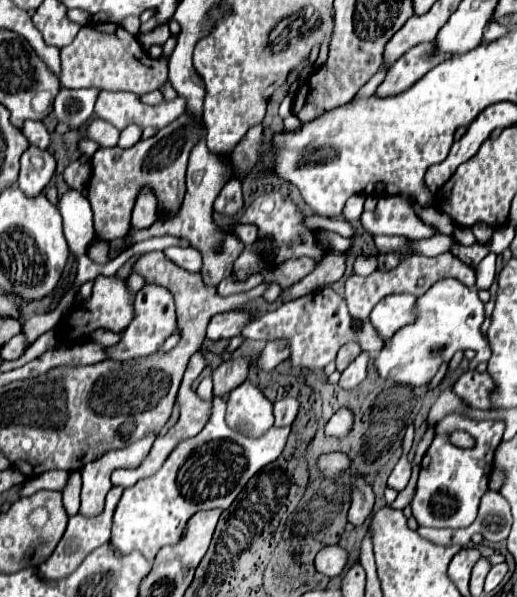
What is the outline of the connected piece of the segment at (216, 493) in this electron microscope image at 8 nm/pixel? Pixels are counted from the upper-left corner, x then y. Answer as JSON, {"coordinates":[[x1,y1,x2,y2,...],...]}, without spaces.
{"coordinates":[[214,397,210,419,204,429,196,437,184,439,170,453,158,473,140,479,136,485,124,489,114,513,110,541,118,551,140,551,148,561,152,561,164,545,176,545,180,541,186,521,196,511,214,507,228,509,236,495,244,489,248,479,262,467,278,459,284,449,290,427,272,427,264,437,254,439,232,431,224,421,224,413,226,401,222,397]]}

